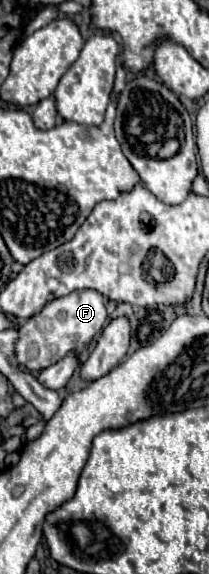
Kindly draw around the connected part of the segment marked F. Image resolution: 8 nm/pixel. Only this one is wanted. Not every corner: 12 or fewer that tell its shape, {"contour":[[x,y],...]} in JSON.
{"contour":[[94,289],[46,303],[18,329],[26,371],[54,365],[108,321]]}

